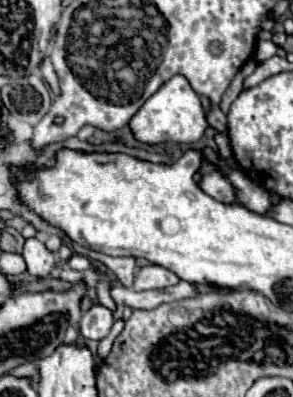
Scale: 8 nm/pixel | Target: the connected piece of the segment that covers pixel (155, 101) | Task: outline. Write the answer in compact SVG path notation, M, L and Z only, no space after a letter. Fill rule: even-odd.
M173 75L169 81L165 81L145 103L143 107L133 115L131 119L133 135L151 145L161 143L195 143L201 139L203 131L207 129L205 113L201 107L199 95L193 91L189 81L183 75Z

